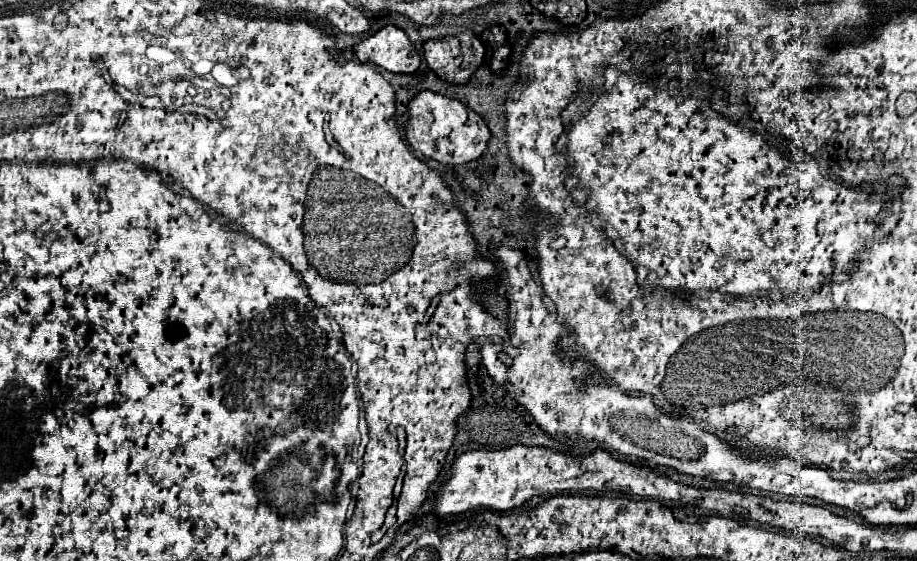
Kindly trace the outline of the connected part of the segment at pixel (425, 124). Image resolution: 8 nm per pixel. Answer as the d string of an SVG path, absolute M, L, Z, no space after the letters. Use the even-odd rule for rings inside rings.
M422 91L410 101L408 109L410 109L408 141L424 157L430 157L440 163L460 165L476 161L484 155L490 139L490 129L486 127L482 117L468 109L464 103L432 91Z

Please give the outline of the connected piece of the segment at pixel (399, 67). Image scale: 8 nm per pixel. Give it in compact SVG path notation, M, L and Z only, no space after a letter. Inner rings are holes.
M388 25L358 43L354 53L360 61L376 63L392 73L414 73L418 67L418 53L414 51L408 35L394 25Z

